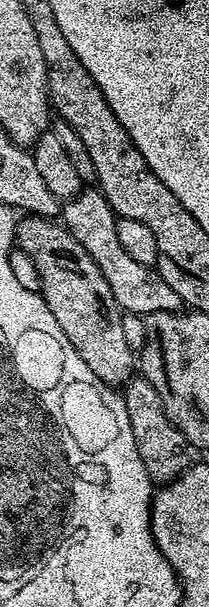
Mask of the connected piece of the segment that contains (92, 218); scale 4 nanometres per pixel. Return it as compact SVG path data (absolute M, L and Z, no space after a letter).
M83 189L67 200L62 207L62 225L94 257L94 265L102 269L102 277L106 277L106 285L110 285L110 293L114 293L114 301L120 306L121 312L130 315L146 316L150 313L166 313L180 311L182 304L178 293L162 281L155 267L141 265L129 257L126 249L118 241L118 216L116 211L106 201L106 197L99 189Z

